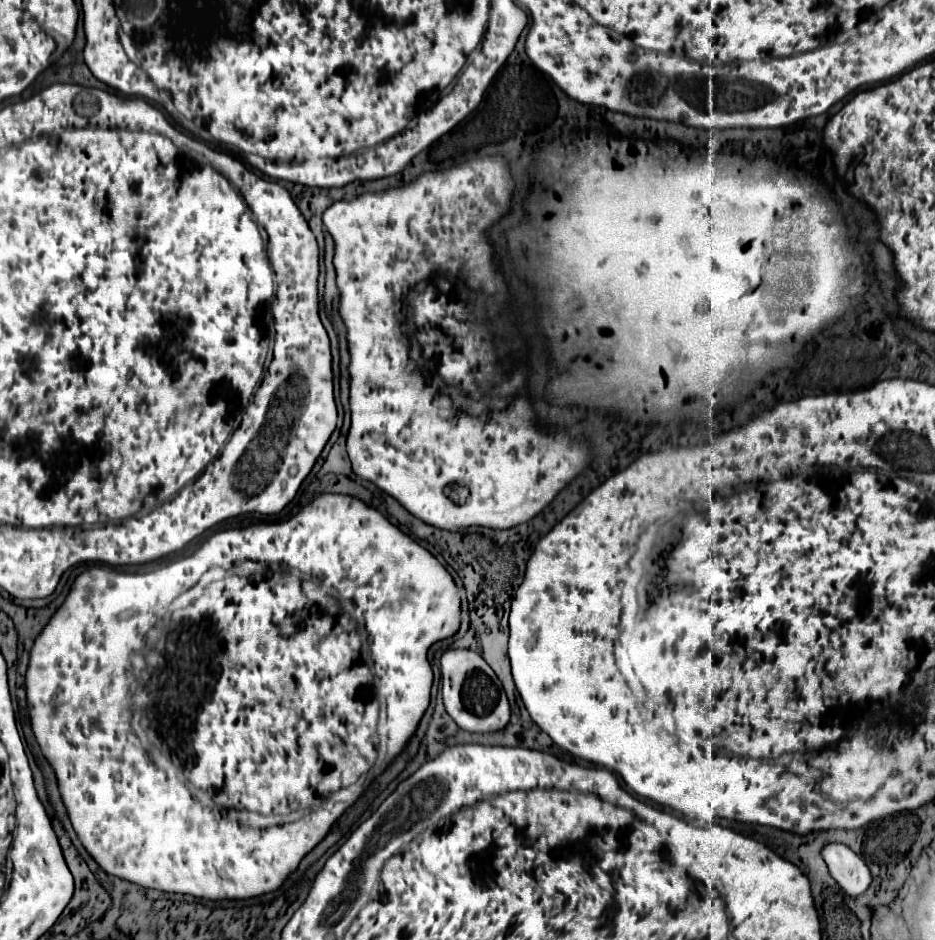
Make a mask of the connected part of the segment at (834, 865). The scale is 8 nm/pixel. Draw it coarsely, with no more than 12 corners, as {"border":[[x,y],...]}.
{"border":[[831,843],[823,859],[849,897],[871,887],[871,871],[847,845]]}

